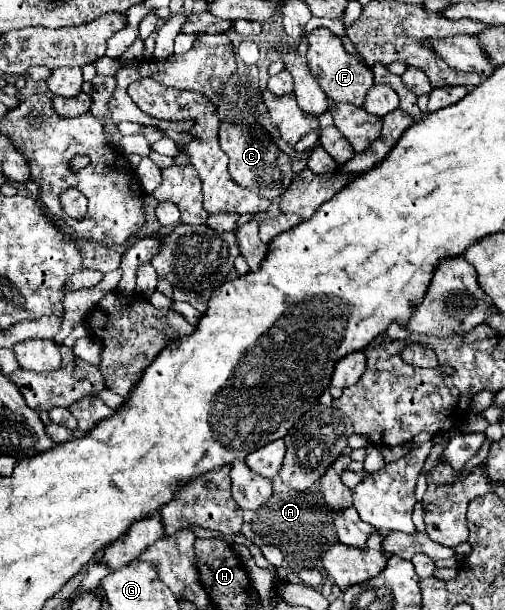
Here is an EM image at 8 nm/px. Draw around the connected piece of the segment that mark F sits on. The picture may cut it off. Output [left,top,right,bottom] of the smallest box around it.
[307,29,373,105]

